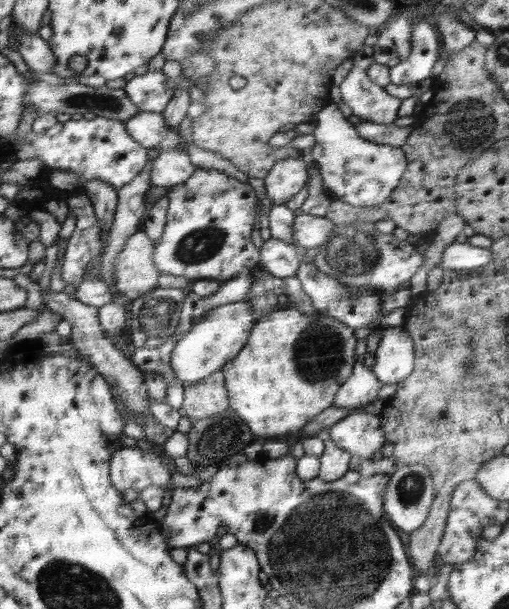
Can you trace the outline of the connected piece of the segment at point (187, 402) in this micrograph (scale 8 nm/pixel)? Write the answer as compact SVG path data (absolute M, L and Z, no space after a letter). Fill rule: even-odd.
M219 371L194 385L184 385L183 406L180 411L192 421L220 414L229 408L225 376Z

